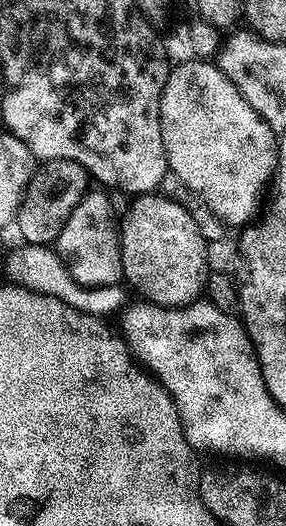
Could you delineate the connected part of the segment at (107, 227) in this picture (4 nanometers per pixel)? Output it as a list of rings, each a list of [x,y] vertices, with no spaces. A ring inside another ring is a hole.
[[[102,189],[87,190],[68,221],[64,221],[64,229],[60,229],[56,240],[56,250],[68,273],[85,287],[112,287],[123,282],[120,223],[116,215],[114,219],[114,207],[105,194],[109,195]]]

